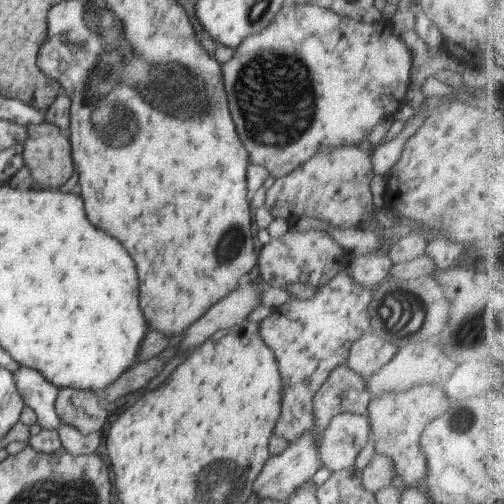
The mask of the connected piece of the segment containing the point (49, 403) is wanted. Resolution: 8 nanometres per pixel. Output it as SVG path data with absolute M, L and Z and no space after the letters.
M25 366L13 372L13 379L25 406L37 414L41 428L57 430L62 425L55 409L59 387L50 384L37 370Z

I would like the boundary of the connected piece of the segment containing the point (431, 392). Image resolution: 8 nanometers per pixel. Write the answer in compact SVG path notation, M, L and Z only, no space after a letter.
M418 385L402 393L386 391L381 395L372 395L368 403L367 414L371 437L375 442L375 454L384 455L393 460L395 472L406 486L421 485L424 482L427 476L427 462L421 451L419 438L432 420L446 414L448 410L446 394L436 386Z

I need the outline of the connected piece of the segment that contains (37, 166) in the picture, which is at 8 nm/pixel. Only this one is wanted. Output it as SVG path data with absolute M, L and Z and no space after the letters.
M45 120L37 125L27 125L27 136L23 140L23 161L31 170L31 177L26 185L36 189L58 189L63 186L74 172L71 158L69 136L64 136L62 130Z

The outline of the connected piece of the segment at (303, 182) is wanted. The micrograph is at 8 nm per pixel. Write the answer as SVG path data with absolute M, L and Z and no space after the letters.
M337 146L316 152L304 164L277 178L265 192L264 206L274 218L309 216L342 229L358 226L372 216L370 181L374 175L370 155L358 146Z

